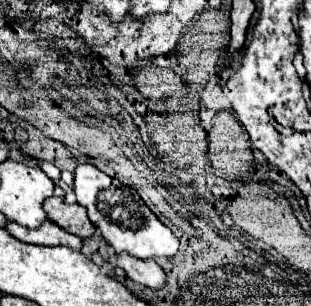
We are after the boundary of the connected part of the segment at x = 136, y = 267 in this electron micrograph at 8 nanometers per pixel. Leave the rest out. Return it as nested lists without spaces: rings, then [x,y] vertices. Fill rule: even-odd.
[[[119,254],[117,266],[121,266],[133,282],[151,290],[161,290],[165,286],[165,272],[155,260],[137,260],[129,254]]]

